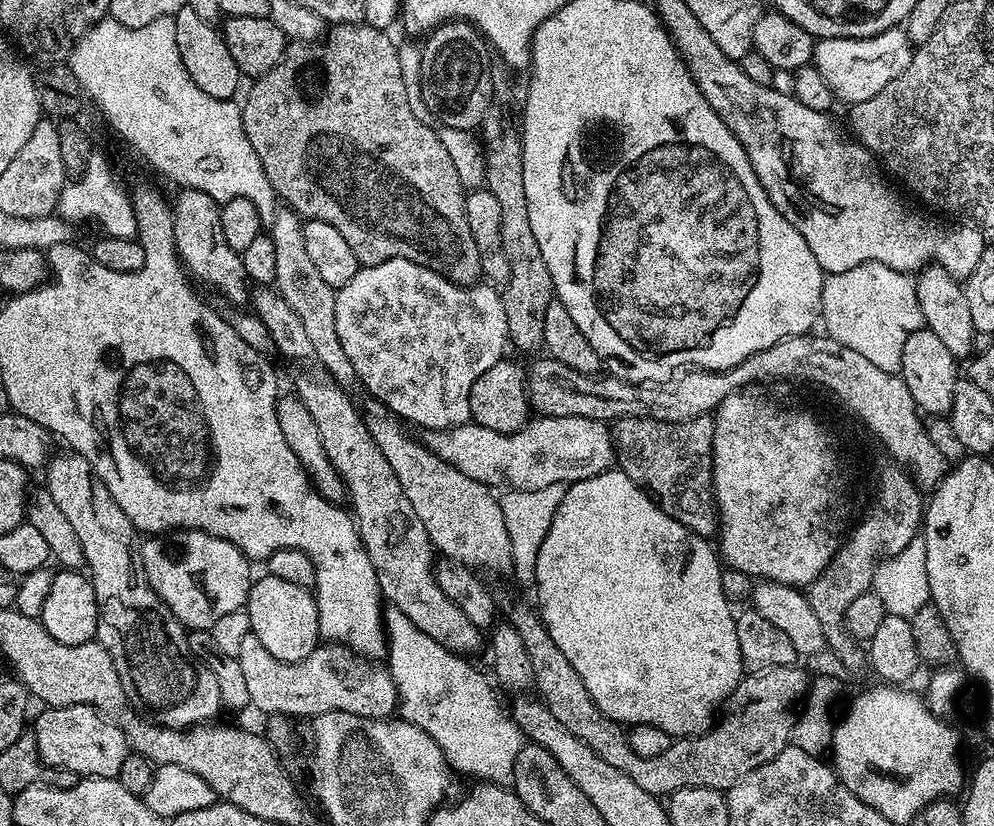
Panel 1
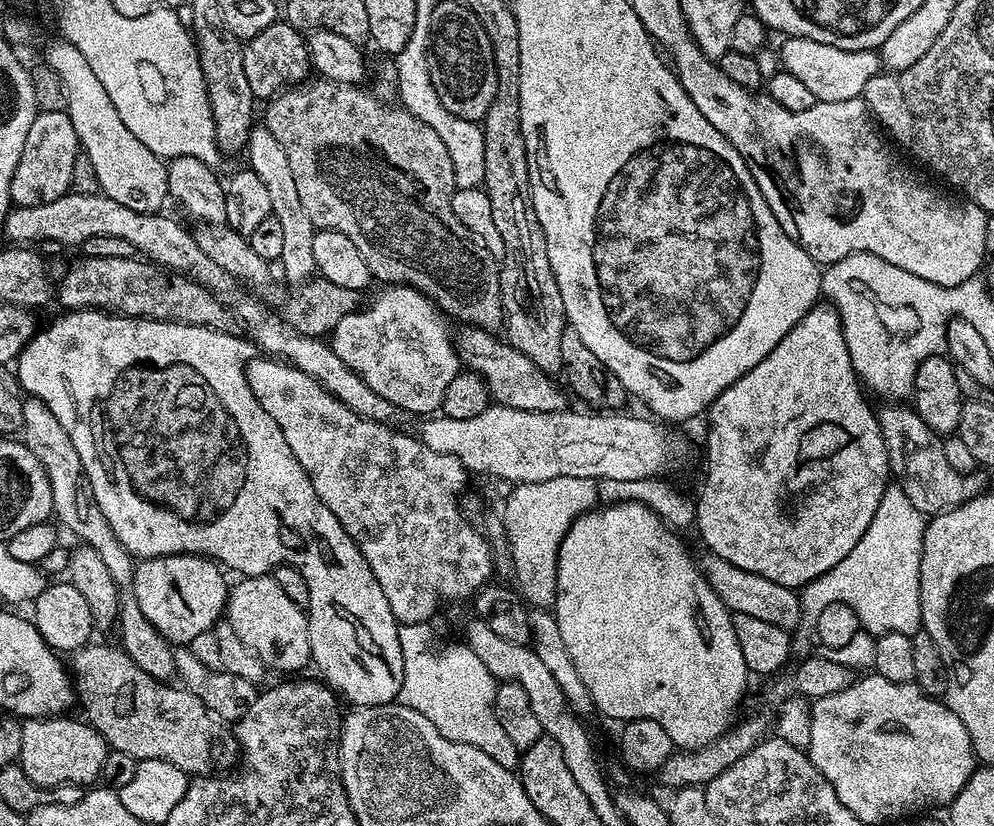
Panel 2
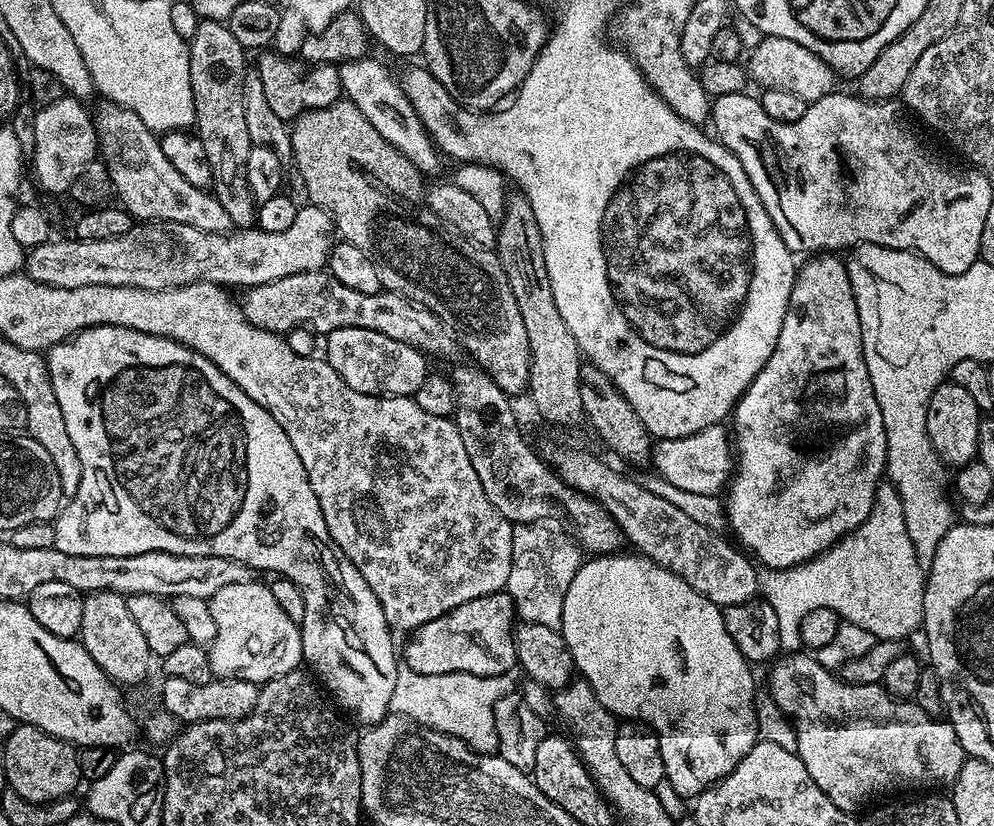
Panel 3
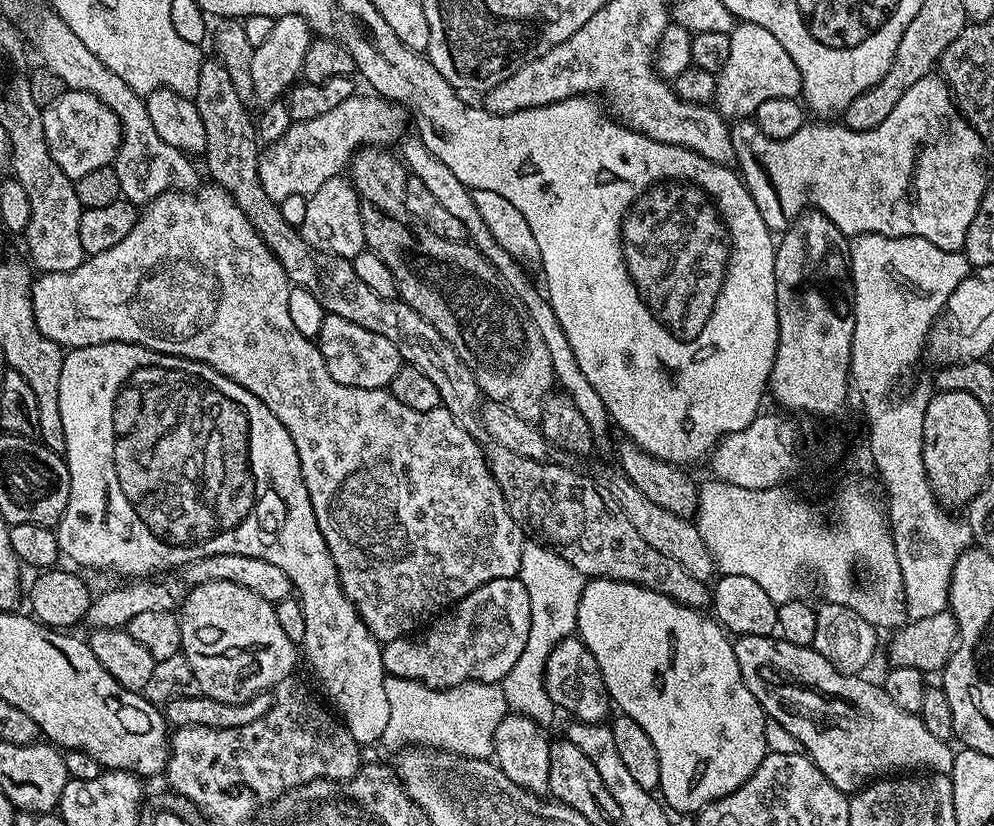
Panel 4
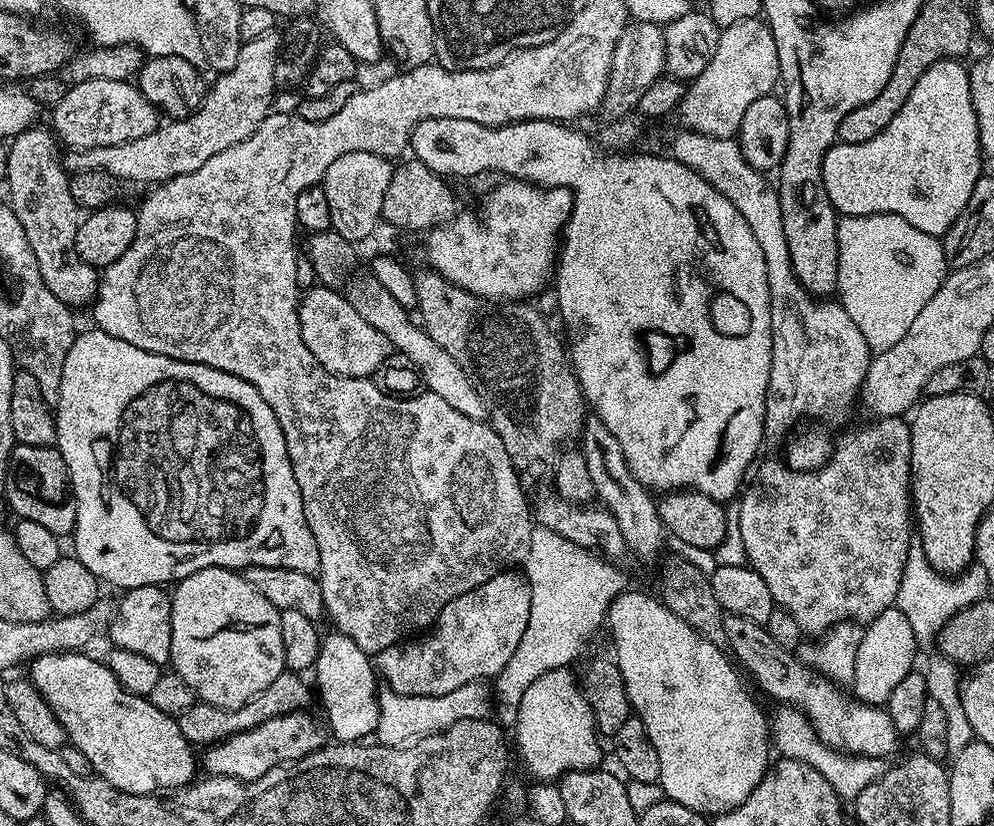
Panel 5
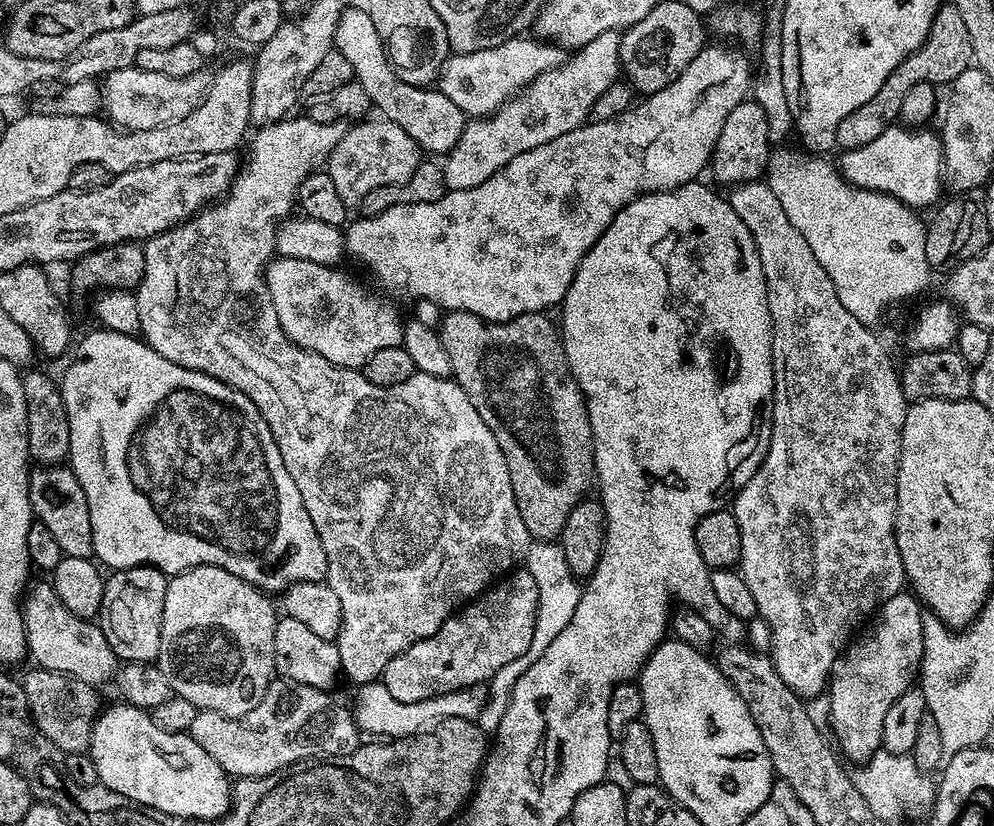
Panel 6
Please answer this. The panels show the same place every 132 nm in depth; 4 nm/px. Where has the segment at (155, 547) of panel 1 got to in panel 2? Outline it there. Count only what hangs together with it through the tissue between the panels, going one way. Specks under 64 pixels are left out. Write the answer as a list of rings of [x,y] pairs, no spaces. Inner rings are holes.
[[[181,554],[178,556],[150,556],[141,559],[139,563],[132,569],[132,582],[130,585],[130,595],[138,602],[139,609],[146,616],[146,622],[150,622],[150,626],[154,626],[154,630],[158,634],[162,634],[164,639],[173,646],[188,646],[194,638],[198,638],[198,634],[213,631],[216,627],[217,620],[225,615],[226,605],[228,603],[228,593],[230,591],[229,581],[224,581],[225,573],[222,571],[221,565],[217,561],[209,560],[207,556],[194,556],[191,554]]]

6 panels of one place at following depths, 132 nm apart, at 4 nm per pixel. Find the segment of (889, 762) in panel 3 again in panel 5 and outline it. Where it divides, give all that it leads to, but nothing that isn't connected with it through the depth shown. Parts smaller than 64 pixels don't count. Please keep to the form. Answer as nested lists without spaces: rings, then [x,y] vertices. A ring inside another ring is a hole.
[[[728,616],[727,647],[732,648],[731,655],[741,665],[752,671],[756,684],[768,696],[781,700],[781,705],[791,706],[806,717],[809,724],[822,738],[822,742],[836,751],[850,756],[870,756],[888,758],[896,748],[898,733],[894,722],[890,722],[883,707],[864,704],[861,700],[843,696],[841,689],[831,680],[817,674],[804,664],[793,653],[786,651],[774,638],[770,638],[767,627],[750,622],[750,618]]]

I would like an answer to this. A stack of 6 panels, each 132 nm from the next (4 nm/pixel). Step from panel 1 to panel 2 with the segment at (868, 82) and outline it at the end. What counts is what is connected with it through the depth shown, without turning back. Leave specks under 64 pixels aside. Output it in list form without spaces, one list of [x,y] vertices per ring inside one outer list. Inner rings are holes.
[[[789,36],[778,48],[780,67],[799,79],[814,94],[817,102],[846,102],[863,97],[866,82],[881,75],[879,51],[838,50],[838,46],[826,46],[826,42],[814,42],[810,38]]]

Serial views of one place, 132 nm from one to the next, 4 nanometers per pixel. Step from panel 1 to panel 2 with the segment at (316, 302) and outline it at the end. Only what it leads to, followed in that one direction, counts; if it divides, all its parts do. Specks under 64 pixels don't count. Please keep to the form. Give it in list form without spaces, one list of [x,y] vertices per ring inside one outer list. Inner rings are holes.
[[[256,126],[248,133],[247,156],[247,167],[251,168],[254,174],[258,174],[258,178],[262,178],[270,197],[271,215],[278,218],[282,226],[282,254],[278,261],[279,267],[284,267],[284,276],[289,280],[289,285],[305,284],[317,275],[314,266],[314,238],[318,230],[310,222],[310,214],[306,214],[298,198],[298,189],[294,183],[294,173],[290,171],[286,150],[282,150],[282,144],[278,142],[278,138],[274,138],[274,134],[270,134],[268,128]]]

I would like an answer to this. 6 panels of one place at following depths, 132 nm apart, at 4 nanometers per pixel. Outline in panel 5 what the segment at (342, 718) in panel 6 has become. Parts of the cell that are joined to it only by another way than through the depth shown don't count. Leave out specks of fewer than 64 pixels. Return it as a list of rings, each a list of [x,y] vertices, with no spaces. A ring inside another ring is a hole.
[[[284,671],[262,694],[258,694],[250,703],[243,704],[241,708],[219,708],[213,704],[198,702],[190,706],[190,710],[183,712],[179,719],[182,734],[193,746],[211,746],[220,743],[228,736],[245,732],[247,728],[270,720],[275,716],[285,716],[291,712],[299,712],[309,707],[308,703],[314,696],[308,693],[308,688],[303,684],[301,677],[295,672]]]

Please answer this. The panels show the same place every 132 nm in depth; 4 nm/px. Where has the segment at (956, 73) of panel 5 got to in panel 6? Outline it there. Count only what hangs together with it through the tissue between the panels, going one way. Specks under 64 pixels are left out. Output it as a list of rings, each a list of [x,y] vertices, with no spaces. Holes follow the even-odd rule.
[[[902,126],[887,128],[867,146],[847,149],[844,157],[838,160],[838,166],[845,179],[856,188],[885,192],[887,196],[898,198],[917,210],[931,209],[941,199],[940,186],[942,188],[946,182],[944,147],[940,145],[940,137],[935,131],[924,131],[928,130],[914,131]]]

